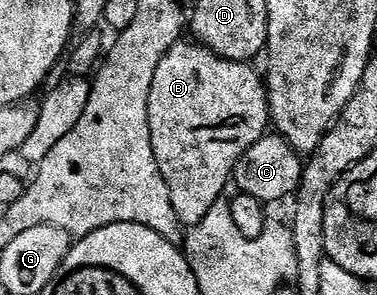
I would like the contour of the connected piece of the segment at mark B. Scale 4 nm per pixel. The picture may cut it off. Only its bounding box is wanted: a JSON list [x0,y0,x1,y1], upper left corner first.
[148,38,271,226]

